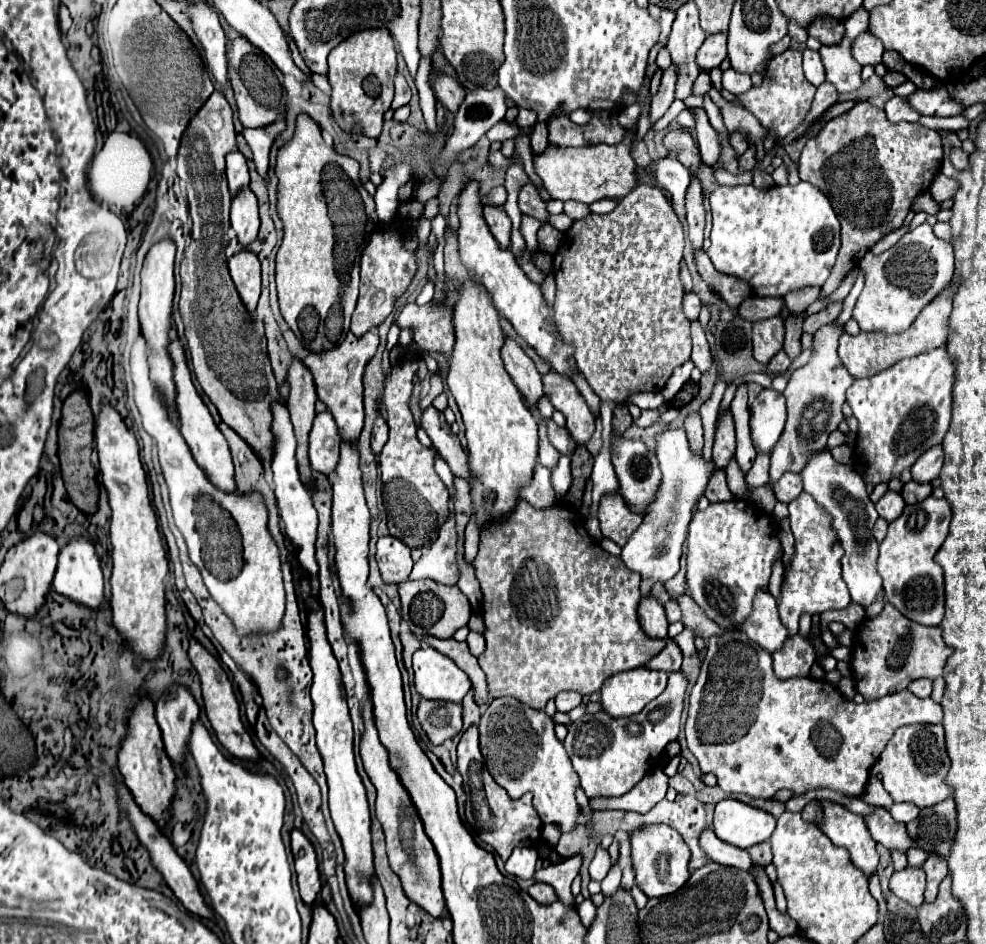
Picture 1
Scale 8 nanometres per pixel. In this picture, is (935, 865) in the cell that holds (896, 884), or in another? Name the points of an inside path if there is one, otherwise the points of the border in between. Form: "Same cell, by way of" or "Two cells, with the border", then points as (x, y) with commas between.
Two cells, with the border (922, 868), (924, 869), (926, 875), (926, 889), (924, 894), (925, 902)

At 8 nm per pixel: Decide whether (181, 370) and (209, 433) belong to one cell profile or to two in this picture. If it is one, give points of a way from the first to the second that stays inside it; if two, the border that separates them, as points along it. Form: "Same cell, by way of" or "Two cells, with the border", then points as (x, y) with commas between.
Same cell, by way of (191, 402)

